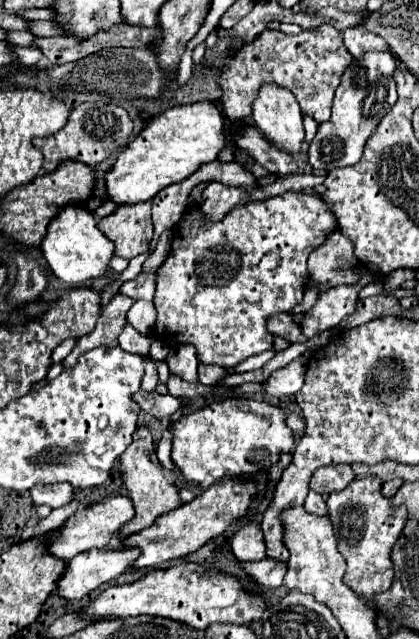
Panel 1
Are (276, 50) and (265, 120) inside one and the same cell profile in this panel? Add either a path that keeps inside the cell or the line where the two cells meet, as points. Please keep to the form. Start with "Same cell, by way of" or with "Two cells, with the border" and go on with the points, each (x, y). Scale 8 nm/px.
Two cells, with the border (250, 121), (254, 101), (260, 89), (267, 84), (279, 85), (291, 91), (303, 114)

